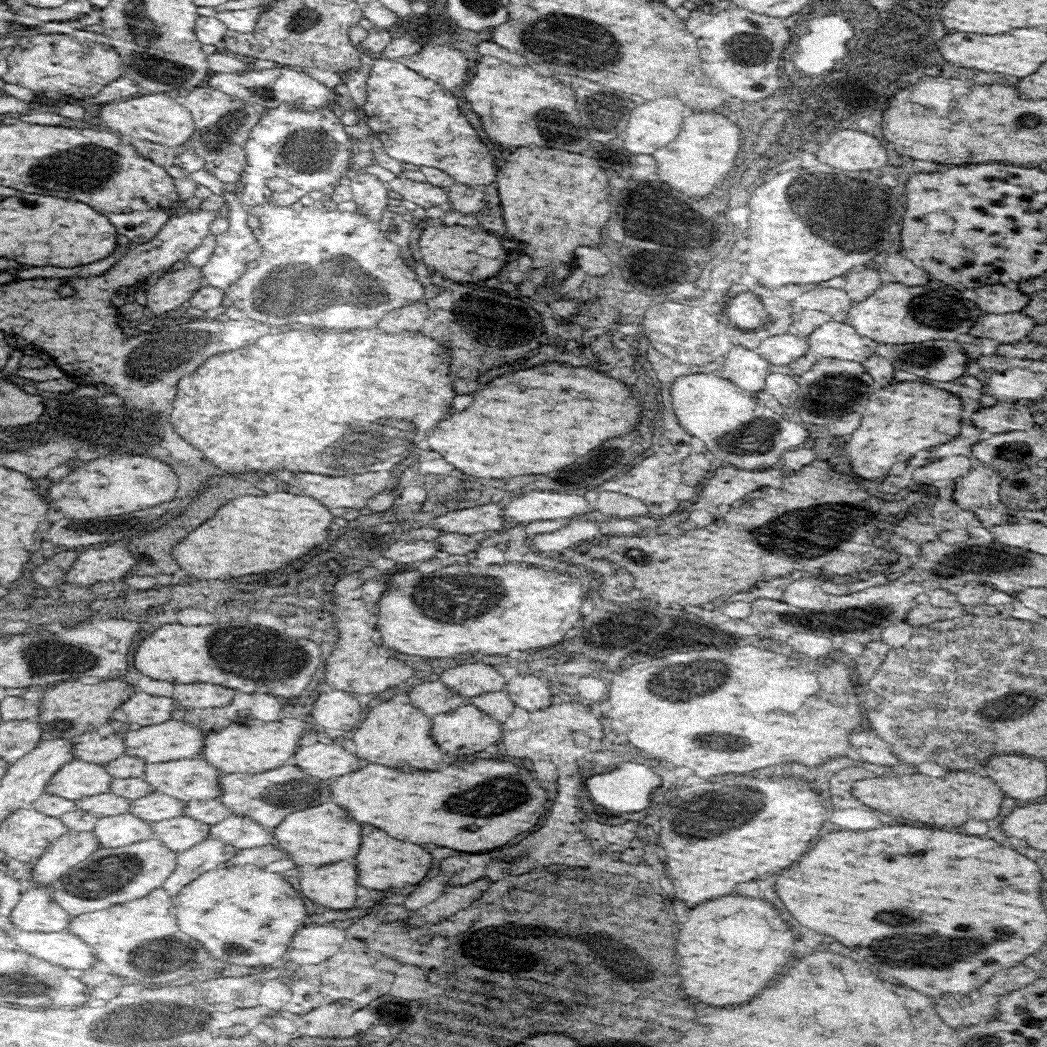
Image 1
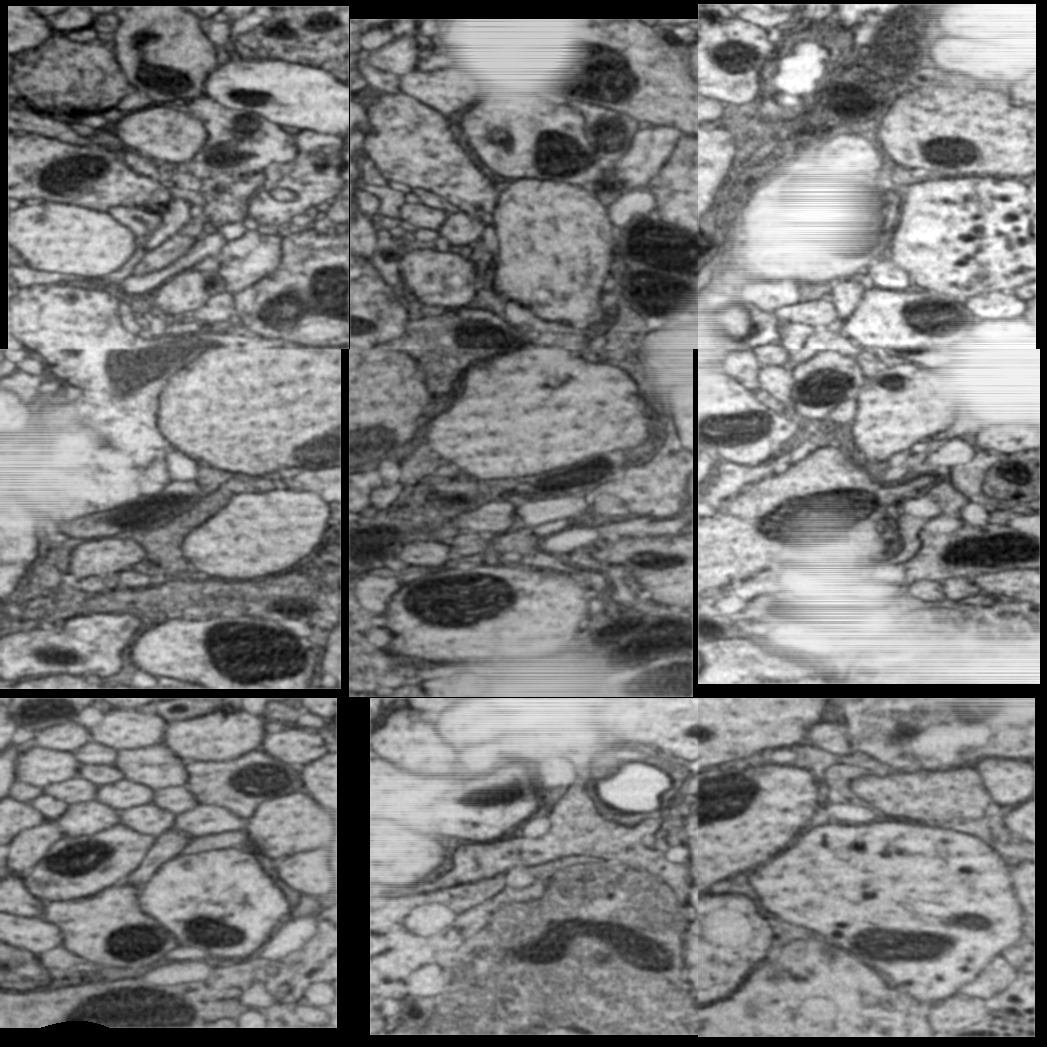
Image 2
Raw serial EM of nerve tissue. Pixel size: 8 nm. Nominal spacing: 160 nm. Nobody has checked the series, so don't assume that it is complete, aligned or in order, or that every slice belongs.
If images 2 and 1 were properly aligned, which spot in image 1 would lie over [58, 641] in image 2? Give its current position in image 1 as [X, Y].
[66, 651]

